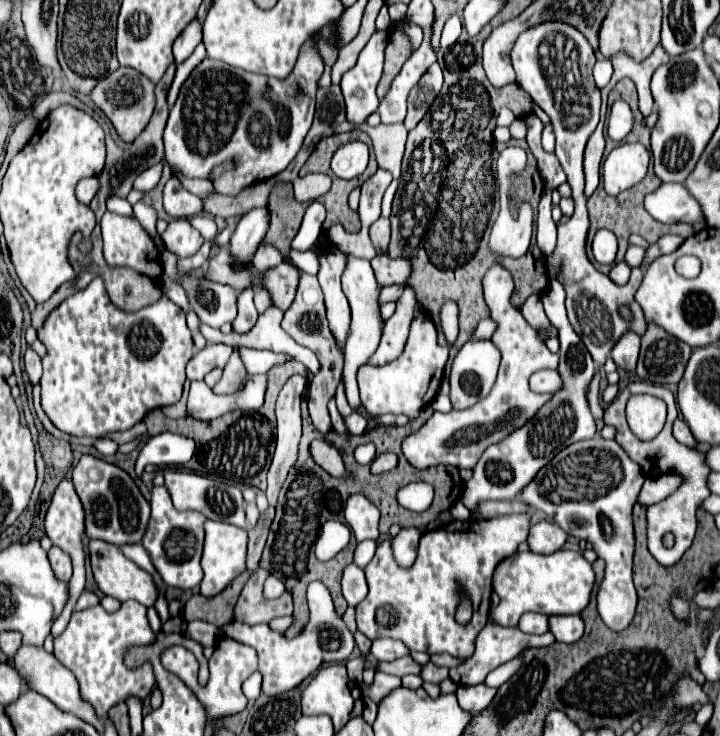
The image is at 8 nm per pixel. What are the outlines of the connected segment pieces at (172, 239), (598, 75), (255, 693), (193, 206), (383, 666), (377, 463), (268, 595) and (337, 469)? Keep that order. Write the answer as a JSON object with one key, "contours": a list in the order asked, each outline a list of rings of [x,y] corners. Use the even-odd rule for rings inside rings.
{"contours":[[[[173,220],[173,222],[169,222],[167,230],[161,234],[161,240],[163,240],[165,248],[171,254],[175,254],[177,258],[193,256],[201,248],[201,244],[205,242],[203,236],[197,230],[193,230],[189,220]]],[[[597,60],[595,66],[593,66],[593,78],[595,78],[595,84],[599,88],[603,88],[609,80],[611,80],[611,74],[613,74],[613,66],[609,60]]],[[[253,672],[253,674],[245,680],[243,692],[245,692],[245,696],[247,696],[249,700],[259,698],[259,694],[261,694],[261,674],[259,674],[259,672]]],[[[169,178],[163,188],[163,208],[171,218],[191,218],[203,210],[201,198],[181,186],[177,178]]],[[[409,656],[391,660],[391,662],[379,662],[377,664],[379,672],[387,672],[387,674],[395,674],[395,676],[405,676],[405,674],[421,674],[421,666],[417,662],[413,662]]],[[[385,452],[385,454],[379,454],[373,464],[371,464],[371,472],[373,474],[383,474],[383,472],[389,472],[397,466],[397,454],[393,452]]],[[[271,573],[264,583],[264,597],[266,599],[274,599],[285,592],[285,588],[283,588],[283,584],[281,584],[281,580],[275,576],[275,574]]],[[[315,440],[311,444],[311,454],[313,454],[313,460],[323,468],[327,470],[331,476],[335,478],[341,478],[341,476],[347,476],[347,470],[343,466],[343,460],[337,452],[337,448],[333,448],[331,444],[327,444],[325,440]]]]}

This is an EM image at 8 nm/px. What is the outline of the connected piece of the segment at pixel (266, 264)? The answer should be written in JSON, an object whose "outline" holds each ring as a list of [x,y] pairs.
{"outline":[[[269,242],[261,244],[257,254],[255,254],[255,258],[253,258],[253,266],[257,268],[259,276],[263,276],[267,270],[275,268],[281,262],[283,262],[283,254],[273,244],[269,244]]]}

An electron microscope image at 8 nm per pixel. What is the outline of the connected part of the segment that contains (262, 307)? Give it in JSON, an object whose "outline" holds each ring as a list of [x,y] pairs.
{"outline":[[[259,284],[255,288],[255,306],[257,306],[257,312],[263,314],[269,306],[273,306],[273,300],[271,300],[271,294],[267,292],[267,288],[263,284]]]}

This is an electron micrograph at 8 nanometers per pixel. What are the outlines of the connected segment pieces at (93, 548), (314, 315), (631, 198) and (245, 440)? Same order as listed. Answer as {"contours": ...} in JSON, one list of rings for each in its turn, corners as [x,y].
{"contours":[[[[89,540],[87,548],[89,548],[89,562],[91,562],[93,578],[95,578],[97,586],[99,586],[99,590],[105,596],[117,598],[119,602],[137,600],[143,606],[153,606],[155,604],[155,600],[157,600],[157,586],[153,584],[153,578],[145,570],[141,570],[137,564],[133,564],[129,558],[125,558],[121,548],[111,546],[111,544],[103,542],[103,540]]],[[[300,271],[299,286],[293,304],[283,316],[281,328],[297,342],[307,346],[309,350],[313,350],[321,362],[321,370],[314,375],[310,381],[308,390],[308,410],[313,425],[321,434],[327,434],[331,430],[331,418],[327,412],[327,402],[329,398],[335,394],[335,388],[339,384],[341,378],[341,370],[343,370],[343,350],[335,344],[335,338],[329,330],[326,318],[326,309],[324,304],[324,296],[317,280],[316,275],[305,274]]],[[[653,170],[647,172],[647,176],[635,184],[633,188],[621,192],[619,196],[609,196],[605,192],[602,185],[602,180],[600,182],[599,188],[589,196],[589,202],[587,202],[587,208],[589,208],[589,216],[591,216],[591,232],[589,232],[589,240],[593,240],[593,234],[599,230],[599,228],[607,228],[611,230],[615,236],[617,236],[617,242],[619,242],[619,252],[617,252],[617,258],[615,262],[621,262],[623,256],[625,256],[625,250],[627,250],[627,238],[629,234],[639,234],[643,240],[647,240],[649,244],[657,242],[661,236],[665,234],[679,234],[683,238],[691,236],[691,226],[687,224],[659,224],[657,220],[653,220],[645,208],[643,208],[643,196],[651,190],[655,190],[657,186],[661,184],[661,180],[653,174]]],[[[287,362],[283,366],[275,366],[269,370],[269,388],[265,396],[265,404],[257,410],[261,418],[255,418],[251,424],[251,412],[231,412],[227,416],[215,418],[211,422],[201,422],[195,418],[185,420],[169,420],[159,410],[153,410],[145,416],[145,424],[149,434],[157,432],[173,432],[181,436],[189,436],[195,440],[197,450],[195,456],[185,464],[189,470],[199,472],[203,476],[211,476],[213,480],[223,480],[225,484],[235,484],[237,488],[245,486],[259,486],[253,484],[253,478],[267,466],[269,460],[269,434],[273,434],[273,418],[275,418],[275,400],[279,390],[283,388],[285,380],[293,374],[309,374],[309,370],[301,362]]]]}

